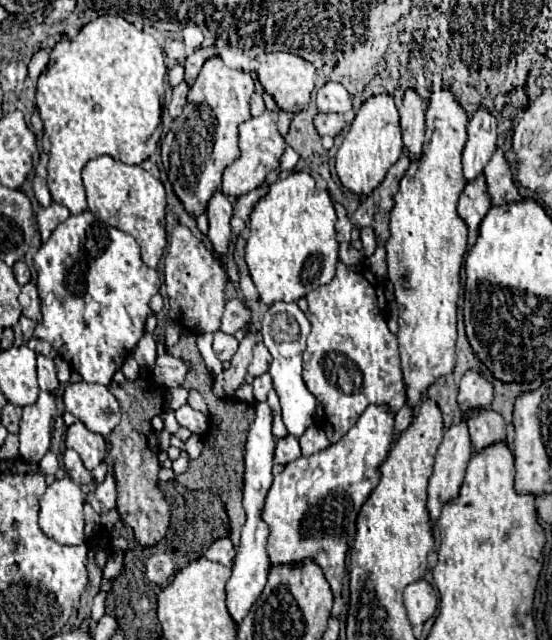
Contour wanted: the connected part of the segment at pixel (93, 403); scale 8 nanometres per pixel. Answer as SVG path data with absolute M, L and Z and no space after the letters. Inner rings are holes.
M83 380L69 384L65 388L63 402L65 410L79 418L85 424L85 428L105 438L119 424L121 418L119 404L107 386L89 384Z

